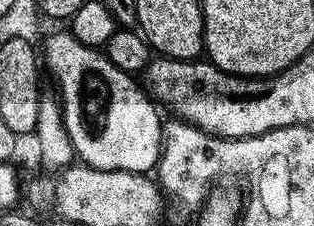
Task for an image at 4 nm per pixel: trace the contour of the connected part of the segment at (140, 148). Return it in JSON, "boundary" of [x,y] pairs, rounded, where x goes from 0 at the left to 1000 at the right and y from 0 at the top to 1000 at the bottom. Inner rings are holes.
{"boundary":[[[220,142],[172,150],[150,177],[140,274],[159,288],[185,358],[204,549],[217,566],[239,686],[271,730],[309,752],[392,752],[424,770],[465,770],[500,739],[503,699],[516,681],[522,540],[503,527],[506,473],[484,447],[481,420],[449,376],[439,385],[417,332],[369,301],[369,283],[338,261],[322,217],[255,195]]]}

